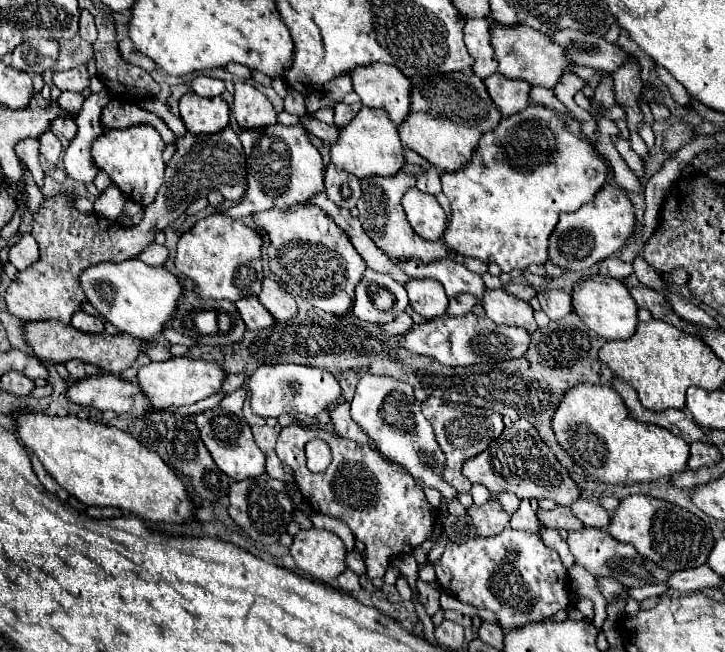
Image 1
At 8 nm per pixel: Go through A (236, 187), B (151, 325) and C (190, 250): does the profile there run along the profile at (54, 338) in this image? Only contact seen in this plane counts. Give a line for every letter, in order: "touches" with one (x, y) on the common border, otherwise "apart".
A: touches (47, 320)
B: touches (132, 337)
C: apart

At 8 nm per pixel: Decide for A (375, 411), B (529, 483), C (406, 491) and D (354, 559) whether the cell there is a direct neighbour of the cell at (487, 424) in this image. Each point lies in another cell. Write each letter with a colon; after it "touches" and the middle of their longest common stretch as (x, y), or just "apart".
A: touches (439, 450)
B: touches (475, 456)
C: apart
D: apart

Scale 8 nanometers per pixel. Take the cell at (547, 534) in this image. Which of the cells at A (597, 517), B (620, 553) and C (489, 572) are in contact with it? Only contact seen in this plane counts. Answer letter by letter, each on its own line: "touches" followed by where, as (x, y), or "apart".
A: apart
B: touches (570, 550)
C: touches (554, 550)

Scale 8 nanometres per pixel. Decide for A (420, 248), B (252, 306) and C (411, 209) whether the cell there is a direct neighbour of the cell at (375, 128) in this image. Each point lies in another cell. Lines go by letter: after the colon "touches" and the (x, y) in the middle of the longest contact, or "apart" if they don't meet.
A: touches (380, 176)
B: apart
C: apart

